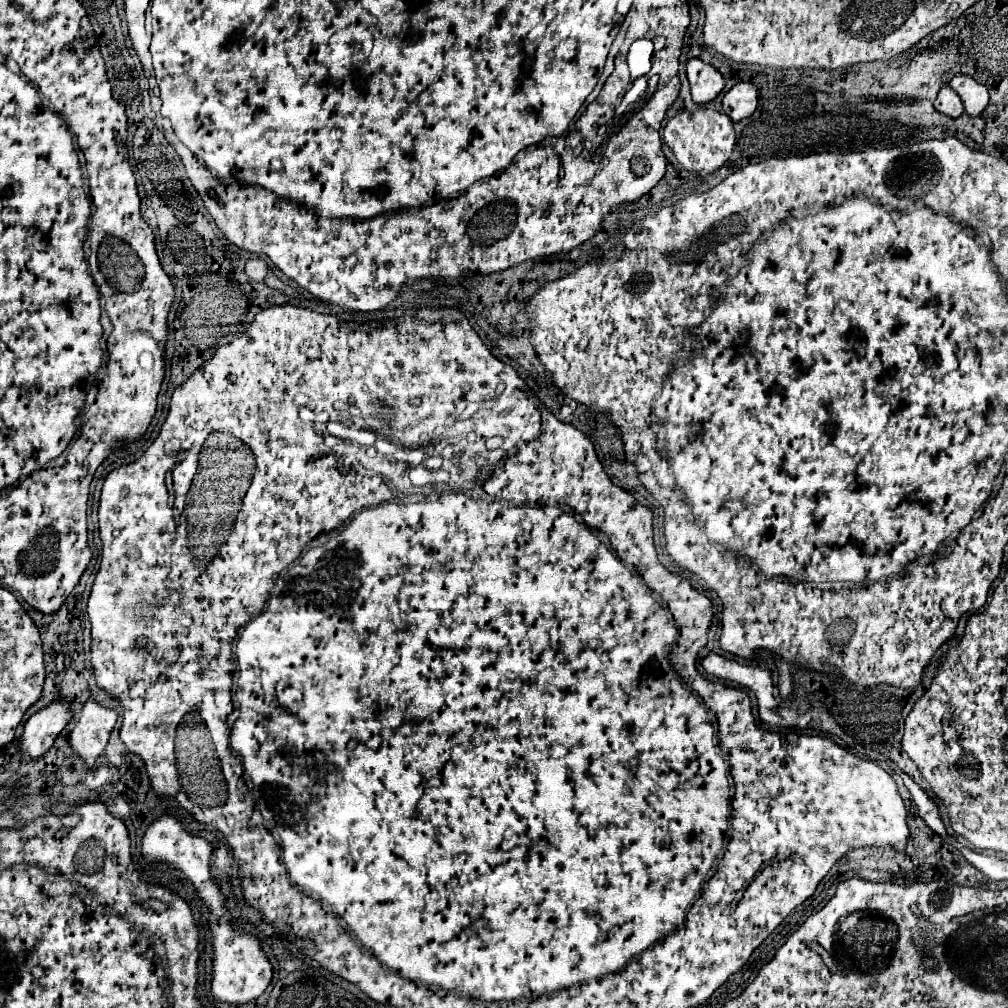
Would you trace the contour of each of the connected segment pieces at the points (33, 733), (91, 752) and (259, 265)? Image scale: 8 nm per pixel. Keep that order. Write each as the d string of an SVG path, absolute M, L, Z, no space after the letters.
M56 700L48 708L30 716L24 724L24 734L18 742L22 758L36 760L42 754L46 754L54 746L54 740L64 730L68 720L70 720L68 702L62 700Z
M90 700L84 704L80 718L74 730L70 732L70 746L74 754L78 754L90 768L104 752L110 730L116 724L116 718L118 714L110 708L102 708Z
M252 258L252 260L248 260L246 262L246 276L250 278L250 280L256 280L256 282L262 282L264 278L266 278L266 272L268 272L268 266L266 266L266 262L264 260L260 260L260 258Z

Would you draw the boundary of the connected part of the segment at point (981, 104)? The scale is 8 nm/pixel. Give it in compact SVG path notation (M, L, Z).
M960 74L954 76L954 78L948 82L948 86L962 98L964 110L966 110L970 116L982 114L982 110L984 110L986 104L988 104L988 98L990 98L986 86L974 82L970 76L960 76Z

